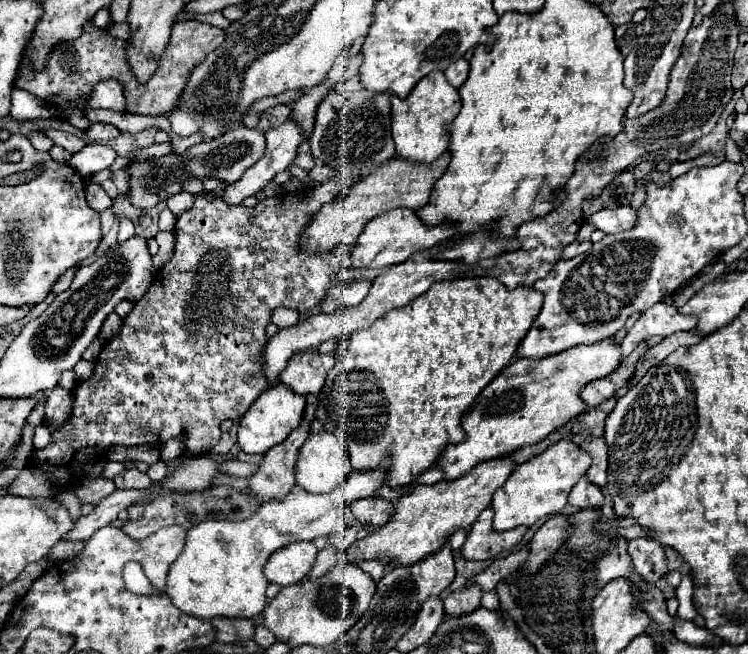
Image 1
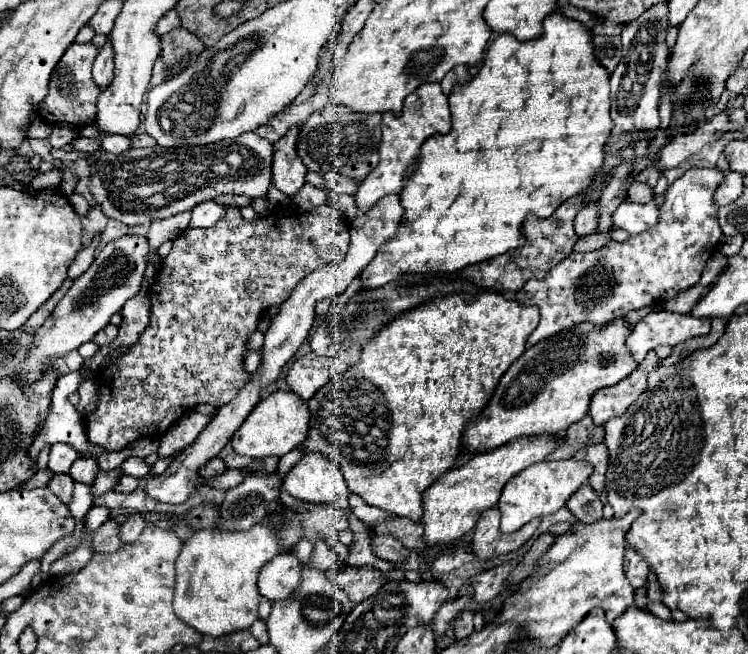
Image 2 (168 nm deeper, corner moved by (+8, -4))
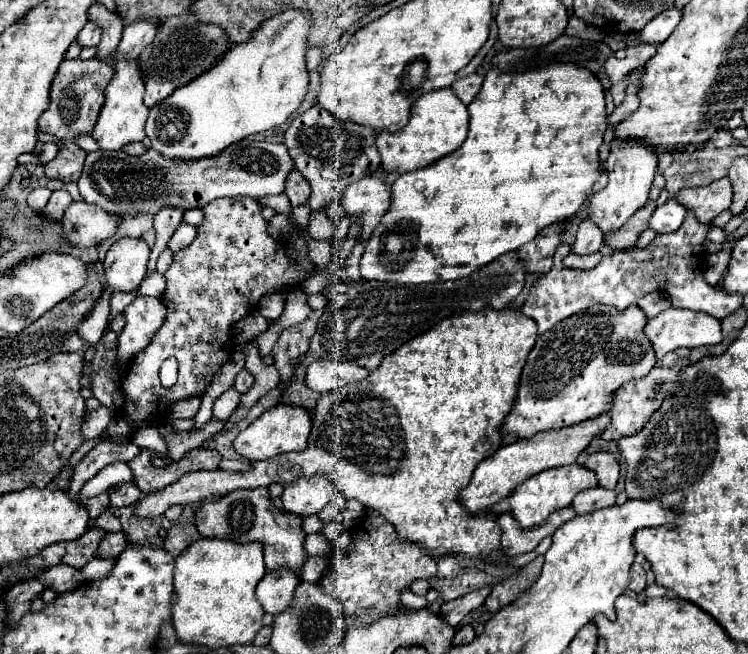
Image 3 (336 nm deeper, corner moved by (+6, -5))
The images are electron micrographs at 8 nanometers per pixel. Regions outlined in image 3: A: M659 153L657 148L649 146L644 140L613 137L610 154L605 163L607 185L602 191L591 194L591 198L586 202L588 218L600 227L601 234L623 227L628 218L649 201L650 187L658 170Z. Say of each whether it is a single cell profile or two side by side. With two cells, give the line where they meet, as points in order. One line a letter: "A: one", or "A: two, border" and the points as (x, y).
A: one

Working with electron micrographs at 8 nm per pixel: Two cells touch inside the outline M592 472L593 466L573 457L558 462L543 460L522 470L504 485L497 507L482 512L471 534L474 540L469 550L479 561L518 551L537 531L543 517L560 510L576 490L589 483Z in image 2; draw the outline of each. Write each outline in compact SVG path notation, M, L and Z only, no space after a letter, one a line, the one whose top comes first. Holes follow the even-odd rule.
M573 457L558 462L543 460L522 470L504 485L499 498L497 508L501 513L500 531L504 534L514 533L533 518L554 514L565 506L566 501L569 501L576 490L589 483L592 472L593 466Z
M489 508L482 512L481 518L475 524L475 529L471 534L471 537L474 536L474 540L472 540L472 547L469 547L469 550L479 561L488 561L491 558L518 551L537 531L542 518L533 518L517 532L504 534L500 531L501 513L499 508Z

